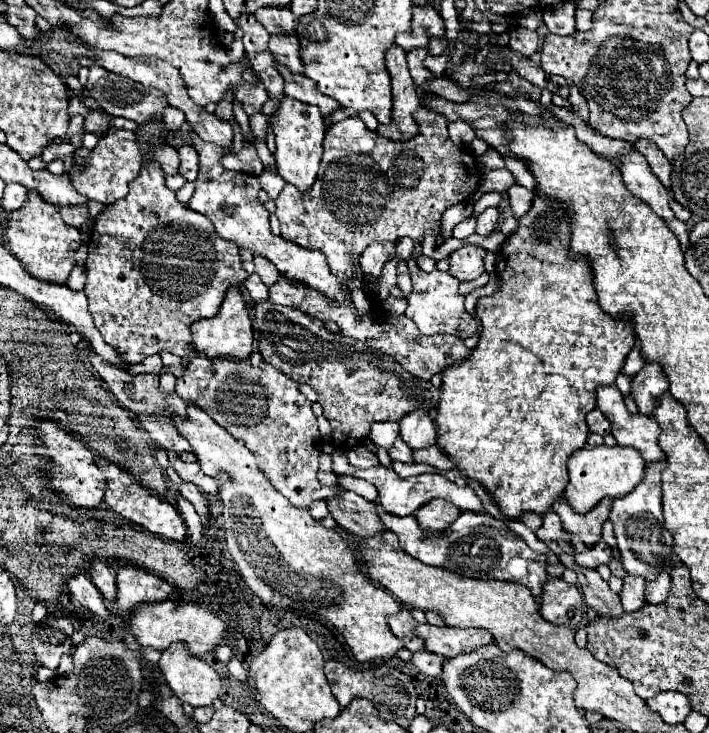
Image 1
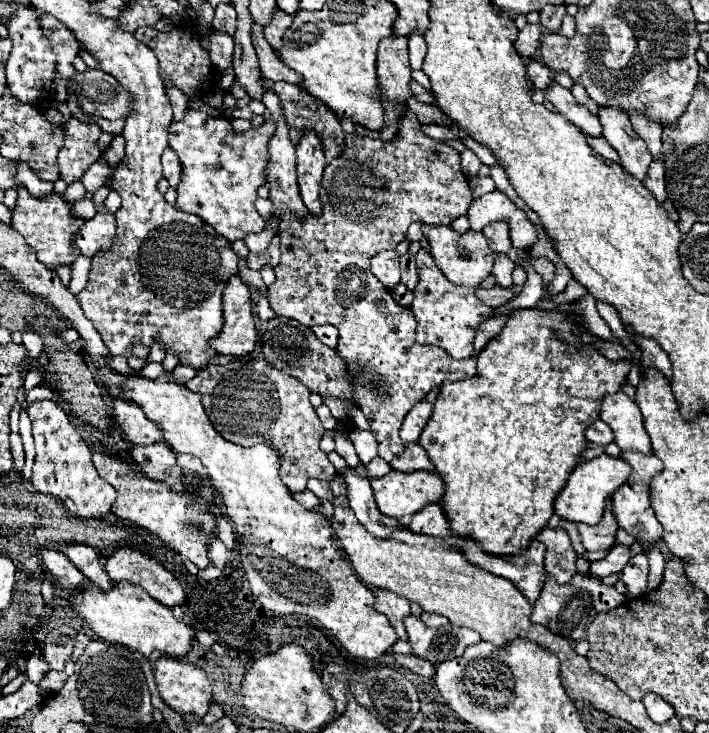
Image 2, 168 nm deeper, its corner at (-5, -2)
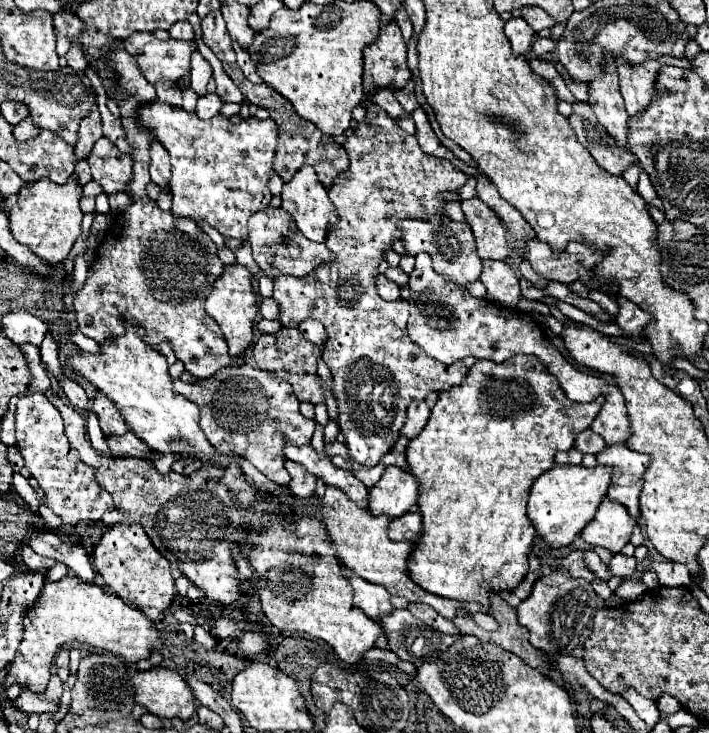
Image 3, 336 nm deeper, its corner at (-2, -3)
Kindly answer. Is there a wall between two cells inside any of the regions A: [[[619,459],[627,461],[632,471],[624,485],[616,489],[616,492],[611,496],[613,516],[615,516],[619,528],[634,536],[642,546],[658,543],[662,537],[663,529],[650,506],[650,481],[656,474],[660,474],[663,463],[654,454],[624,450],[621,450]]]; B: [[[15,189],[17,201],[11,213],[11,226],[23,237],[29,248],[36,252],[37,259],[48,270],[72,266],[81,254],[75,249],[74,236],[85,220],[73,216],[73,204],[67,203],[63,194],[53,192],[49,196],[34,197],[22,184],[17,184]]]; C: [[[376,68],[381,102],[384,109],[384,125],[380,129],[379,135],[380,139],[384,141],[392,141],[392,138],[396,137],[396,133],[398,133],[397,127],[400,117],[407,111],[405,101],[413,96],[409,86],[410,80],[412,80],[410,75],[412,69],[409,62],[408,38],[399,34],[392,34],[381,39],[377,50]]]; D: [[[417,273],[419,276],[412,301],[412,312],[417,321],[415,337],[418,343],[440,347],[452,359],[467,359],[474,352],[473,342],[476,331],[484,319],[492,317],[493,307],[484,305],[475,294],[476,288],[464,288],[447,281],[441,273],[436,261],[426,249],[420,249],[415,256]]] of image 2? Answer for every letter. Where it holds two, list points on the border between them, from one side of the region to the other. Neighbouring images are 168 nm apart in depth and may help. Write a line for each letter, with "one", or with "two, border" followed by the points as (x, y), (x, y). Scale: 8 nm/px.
A: one
B: one
C: one
D: one

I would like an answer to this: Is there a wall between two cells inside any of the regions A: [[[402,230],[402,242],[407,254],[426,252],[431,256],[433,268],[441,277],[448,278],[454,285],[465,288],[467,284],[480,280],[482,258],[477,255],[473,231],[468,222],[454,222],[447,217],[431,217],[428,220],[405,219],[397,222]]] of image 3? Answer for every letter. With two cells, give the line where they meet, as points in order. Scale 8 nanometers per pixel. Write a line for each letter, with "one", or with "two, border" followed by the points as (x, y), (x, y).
A: one

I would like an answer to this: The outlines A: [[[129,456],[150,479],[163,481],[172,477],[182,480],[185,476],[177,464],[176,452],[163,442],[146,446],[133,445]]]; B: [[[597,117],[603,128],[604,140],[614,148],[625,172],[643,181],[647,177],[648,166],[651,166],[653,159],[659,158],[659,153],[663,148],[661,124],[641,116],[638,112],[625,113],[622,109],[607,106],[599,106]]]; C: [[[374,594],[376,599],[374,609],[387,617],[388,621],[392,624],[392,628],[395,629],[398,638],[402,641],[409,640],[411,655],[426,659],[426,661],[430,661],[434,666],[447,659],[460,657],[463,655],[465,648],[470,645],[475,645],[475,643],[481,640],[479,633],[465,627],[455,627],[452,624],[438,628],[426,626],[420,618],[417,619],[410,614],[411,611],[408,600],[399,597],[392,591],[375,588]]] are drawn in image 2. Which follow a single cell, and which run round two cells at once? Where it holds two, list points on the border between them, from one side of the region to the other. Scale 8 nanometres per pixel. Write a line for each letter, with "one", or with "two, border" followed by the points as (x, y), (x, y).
A: one
B: two, border (629, 113), (628, 117), (631, 127), (647, 146), (653, 158)
C: two, border (410, 614), (402, 619), (408, 639)

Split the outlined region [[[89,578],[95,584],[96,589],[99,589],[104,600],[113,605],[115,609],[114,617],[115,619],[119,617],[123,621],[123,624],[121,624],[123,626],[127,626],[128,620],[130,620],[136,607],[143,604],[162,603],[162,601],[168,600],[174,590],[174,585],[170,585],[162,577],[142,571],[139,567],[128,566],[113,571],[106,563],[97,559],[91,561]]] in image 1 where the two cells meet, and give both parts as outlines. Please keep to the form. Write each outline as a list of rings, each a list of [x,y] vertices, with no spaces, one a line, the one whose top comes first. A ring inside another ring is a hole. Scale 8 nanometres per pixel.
[[[95,559],[91,561],[89,578],[95,584],[96,589],[99,589],[104,600],[113,605],[117,599],[118,590],[115,571],[110,569],[106,563]]]
[[[128,566],[115,571],[117,599],[113,607],[115,619],[119,617],[123,626],[127,626],[136,607],[143,604],[162,603],[168,600],[174,590],[162,577],[147,573],[139,567]]]

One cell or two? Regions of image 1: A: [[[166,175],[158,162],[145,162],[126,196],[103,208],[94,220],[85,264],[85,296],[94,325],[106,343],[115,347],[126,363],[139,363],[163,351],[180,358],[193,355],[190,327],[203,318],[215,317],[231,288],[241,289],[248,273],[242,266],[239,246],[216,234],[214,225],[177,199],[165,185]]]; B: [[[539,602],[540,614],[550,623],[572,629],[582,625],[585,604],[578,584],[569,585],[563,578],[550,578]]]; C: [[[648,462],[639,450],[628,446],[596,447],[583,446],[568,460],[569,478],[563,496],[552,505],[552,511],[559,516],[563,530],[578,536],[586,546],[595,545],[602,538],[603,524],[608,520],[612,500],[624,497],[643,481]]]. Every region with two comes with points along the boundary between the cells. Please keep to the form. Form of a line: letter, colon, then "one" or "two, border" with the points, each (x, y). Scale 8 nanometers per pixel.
A: one
B: one
C: two, border (561, 497), (578, 513), (586, 513), (601, 498), (610, 497), (612, 499)

